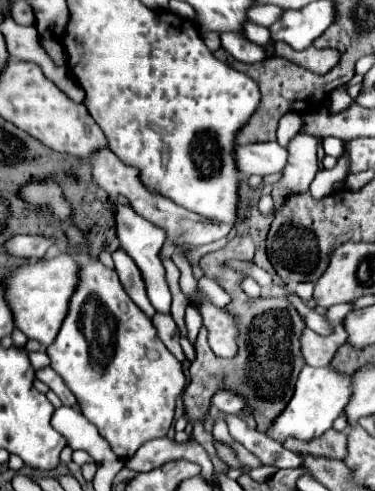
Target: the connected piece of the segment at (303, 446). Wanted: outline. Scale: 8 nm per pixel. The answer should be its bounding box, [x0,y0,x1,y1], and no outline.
[285,429,347,459]

